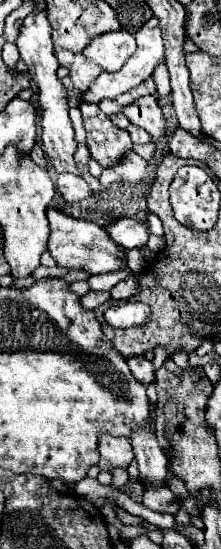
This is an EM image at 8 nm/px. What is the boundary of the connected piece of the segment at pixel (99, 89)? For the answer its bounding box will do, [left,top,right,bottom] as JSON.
[79,17,165,105]

